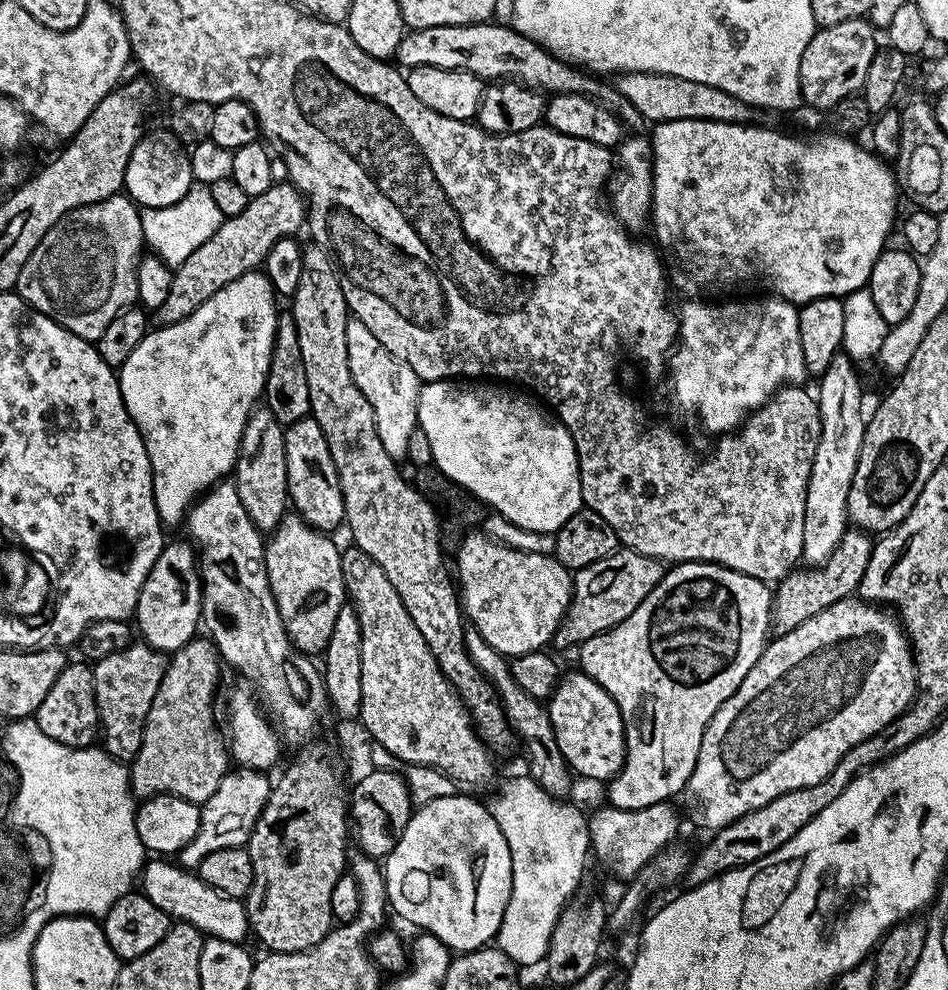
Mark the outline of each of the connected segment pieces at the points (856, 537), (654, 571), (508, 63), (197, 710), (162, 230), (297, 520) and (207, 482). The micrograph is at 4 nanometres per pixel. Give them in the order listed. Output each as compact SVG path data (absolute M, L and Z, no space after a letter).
M855 526L849 527L842 542L838 542L834 554L830 554L825 564L800 566L789 572L775 585L772 594L771 631L776 636L784 636L802 622L814 618L814 614L834 606L834 602L849 599L859 589L862 574L866 574L866 566L870 566L873 543L873 537L869 533Z
M625 547L617 548L590 566L577 569L573 573L571 604L563 622L552 635L551 647L558 650L579 647L598 633L625 621L661 581L665 571L663 561Z
M496 23L430 26L405 31L394 57L395 63L404 70L422 66L434 66L438 70L462 70L474 74L479 80L485 82L515 80L518 84L525 84L528 88L535 88L536 91L545 94L577 92L608 105L625 129L640 130L640 127L645 127L644 116L638 114L638 110L634 110L634 106L630 106L630 102L626 102L615 87L610 84L599 84L596 81L599 79L595 75L579 70L571 63L549 52L535 40L526 38L507 23L504 23L505 25Z
M192 639L186 647L171 653L168 660L168 668L158 686L158 694L154 694L154 702L146 718L142 746L130 764L133 797L147 798L163 794L202 805L230 771L230 748L225 733L216 729L216 712L212 709L212 703L216 700L216 687L220 684L222 661L211 639L200 639Z
M200 182L193 183L192 188L172 206L145 208L140 213L145 245L169 266L186 262L186 258L190 258L190 254L194 254L194 250L214 234L214 230L218 230L225 218L214 203L210 187L202 186Z
M286 514L264 545L266 574L270 578L274 602L278 602L278 614L282 614L286 634L299 652L311 657L323 653L330 642L330 630L334 630L338 610L346 607L340 557L342 548L332 539L329 533L309 526L300 515Z
M257 270L242 274L242 278L222 286L222 290L218 290L218 294L214 294L206 302L202 302L202 306L198 306L198 310L194 310L194 314L190 314L182 322L156 326L149 330L142 338L142 342L138 342L138 346L131 352L130 358L126 358L124 365L118 369L120 393L124 399L124 405L130 418L135 422L136 429L140 432L142 442L146 446L146 454L150 458L152 497L160 515L161 525L169 526L168 524L176 524L179 520L181 523L194 501L203 496L213 484L221 483L227 477L224 476L227 472L229 475L235 469L238 450L242 442L242 432L246 430L246 422L250 418L250 414L261 403L264 395L264 383L270 370L274 338L276 337L276 317L278 315L276 300L278 301L278 293L273 290L272 283L263 271Z

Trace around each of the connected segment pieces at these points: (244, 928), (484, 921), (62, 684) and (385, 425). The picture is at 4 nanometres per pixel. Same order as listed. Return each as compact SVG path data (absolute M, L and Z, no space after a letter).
M152 858L145 863L138 877L142 895L150 898L150 902L154 902L154 906L158 906L158 910L165 912L173 921L193 924L205 937L244 944L247 936L250 936L245 901L222 895L202 882L195 871L181 867L176 862L167 864L164 860L167 859Z
M462 794L440 797L437 800L430 801L428 804L419 805L408 820L406 830L400 832L400 837L394 846L394 850L389 856L383 857L382 867L384 869L384 881L386 882L388 903L391 911L395 915L397 912L402 919L409 920L414 927L420 928L416 930L430 936L437 936L446 947L456 954L472 952L475 948L491 945L497 939L497 932L502 926L502 918L506 912L507 900L511 896L511 856L506 838L503 837L495 818L492 817L491 811L485 805L483 808L478 801L471 800L470 797L462 796Z
M69 662L58 674L54 686L50 686L50 694L42 698L42 706L38 706L35 714L36 724L54 742L62 742L71 748L87 748L97 743L100 731L100 715L98 702L94 694L94 674L87 663Z
M355 318L349 319L346 326L346 358L350 366L350 374L354 378L358 390L362 390L362 394L366 394L366 402L370 402L370 406L374 410L378 438L382 438L382 446L386 450L386 454L390 454L390 458L394 461L407 461L407 442L410 440L410 434L413 434L418 427L416 419L418 418L418 398L422 381L414 374L414 370L410 370L410 366L406 366L406 362L394 358L394 354L390 354L390 350L386 350L386 346L382 346L382 342L378 342L378 338L374 338L374 334L370 334L369 328L362 326L362 322Z

